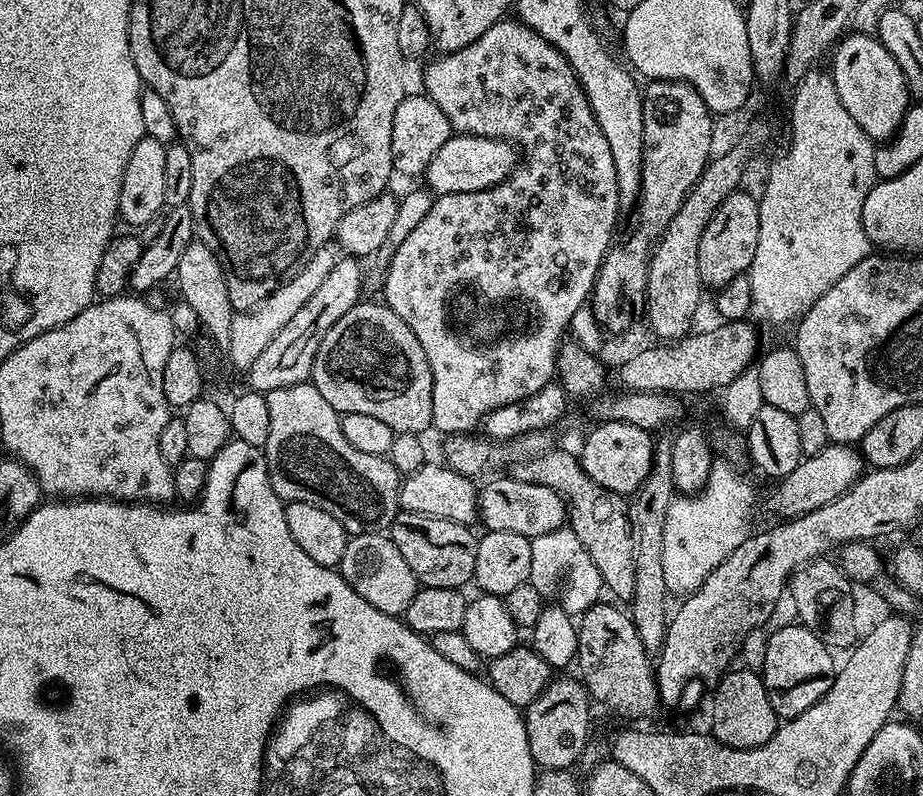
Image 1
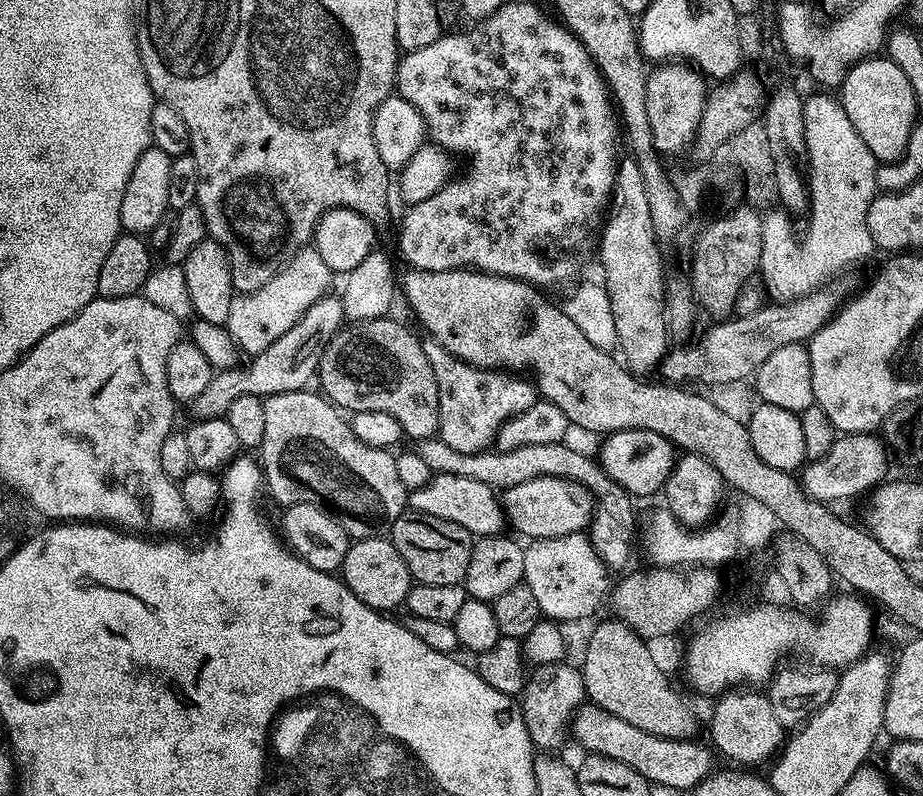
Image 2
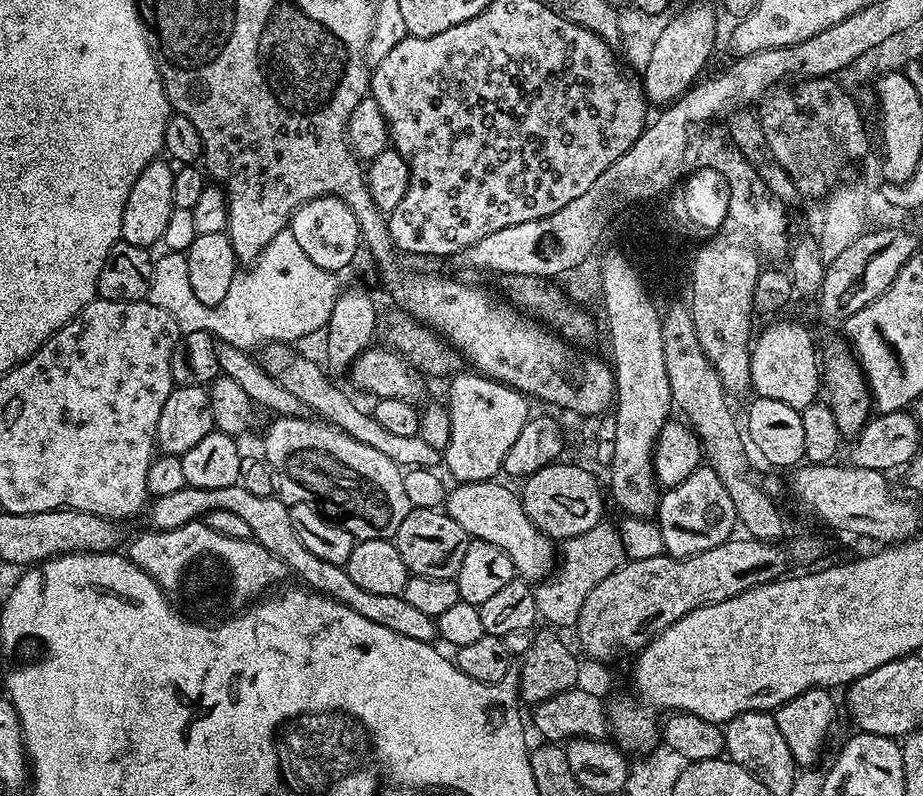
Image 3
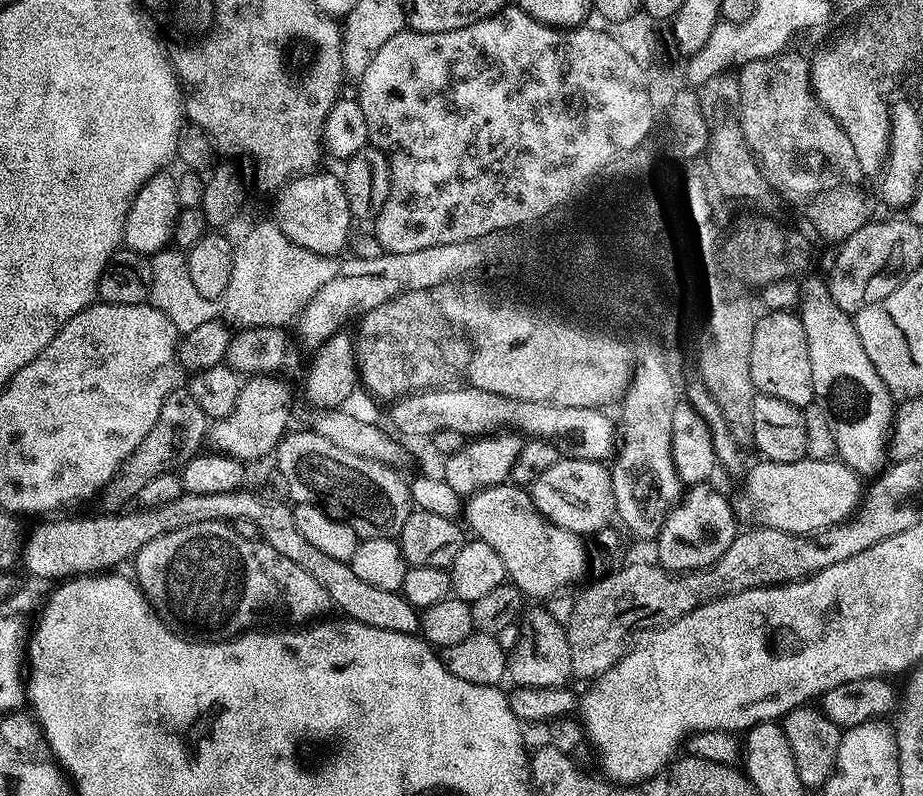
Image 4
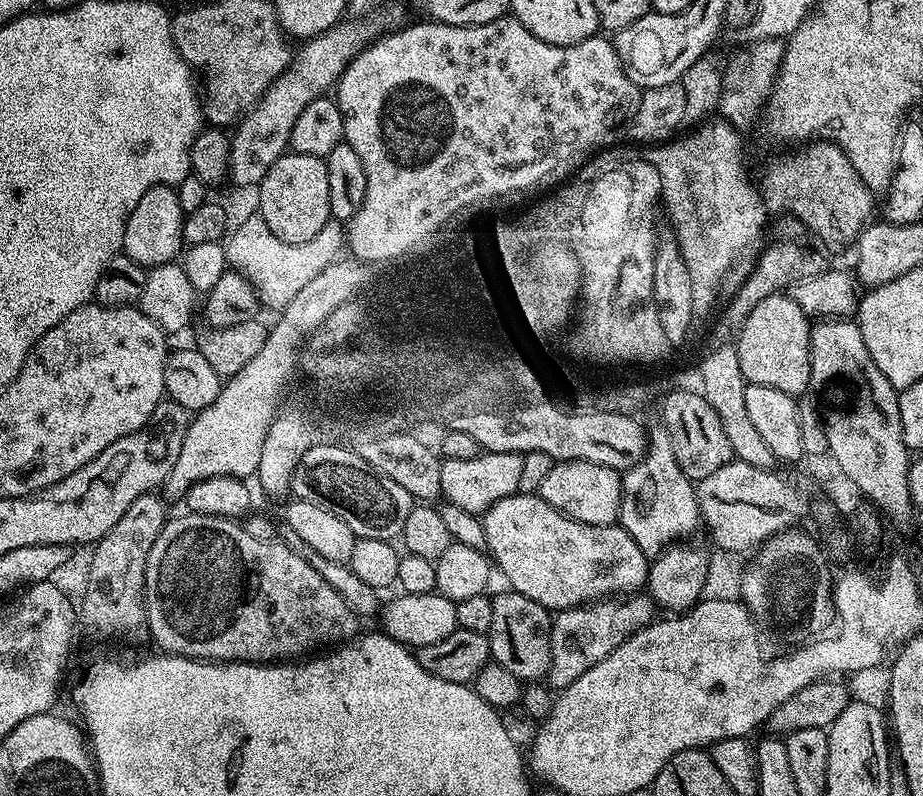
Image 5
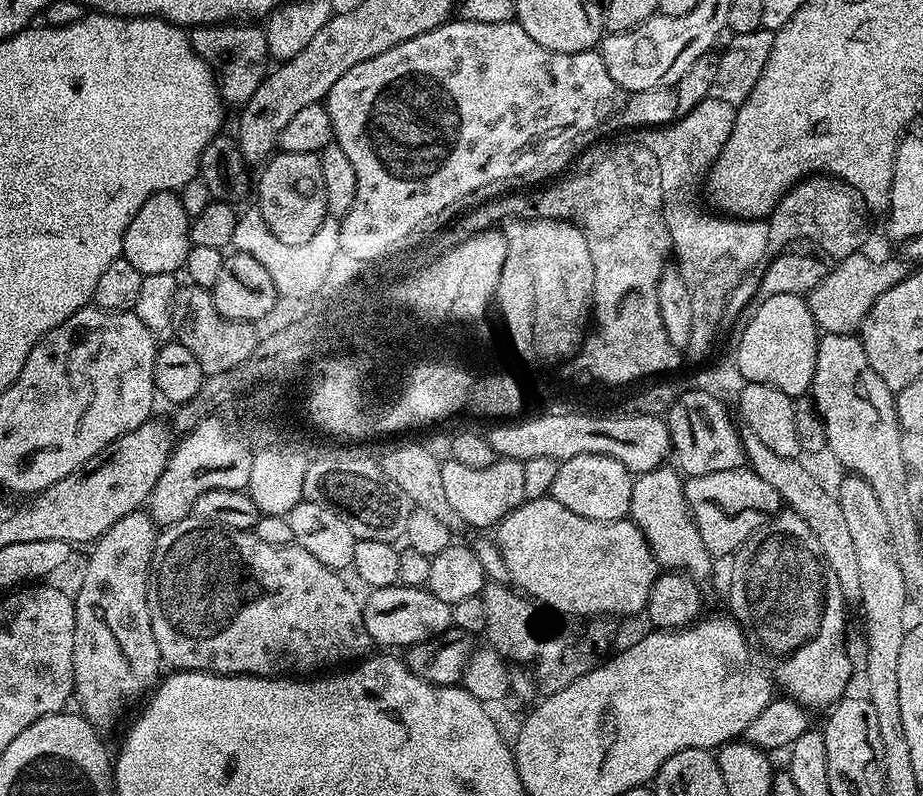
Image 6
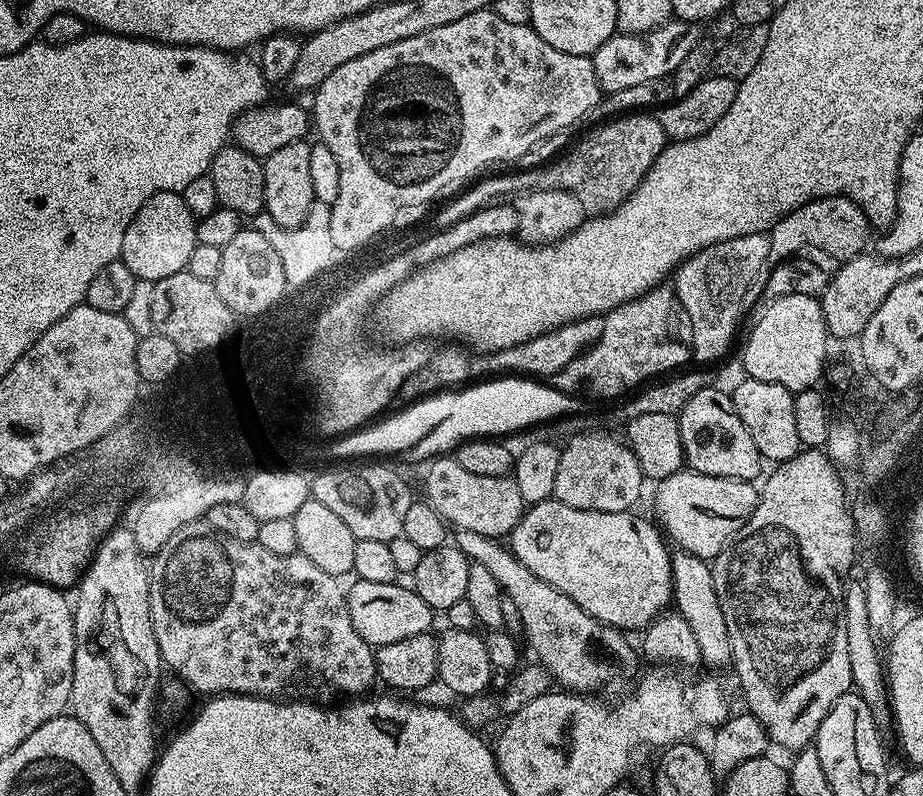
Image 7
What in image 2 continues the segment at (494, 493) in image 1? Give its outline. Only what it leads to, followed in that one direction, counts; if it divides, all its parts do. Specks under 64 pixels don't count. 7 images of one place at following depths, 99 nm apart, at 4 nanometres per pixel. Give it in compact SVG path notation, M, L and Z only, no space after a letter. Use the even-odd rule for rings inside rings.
M539 476L530 482L503 489L502 507L507 523L511 527L513 524L521 532L521 537L528 536L529 541L534 541L583 533L592 523L594 501L591 492L581 484L557 476Z

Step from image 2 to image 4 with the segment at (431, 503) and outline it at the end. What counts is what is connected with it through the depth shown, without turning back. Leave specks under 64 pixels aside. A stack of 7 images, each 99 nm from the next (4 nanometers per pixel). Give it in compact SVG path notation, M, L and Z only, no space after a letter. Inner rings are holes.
M499 484L467 497L466 507L462 512L463 519L468 519L467 527L472 527L471 535L477 540L486 542L498 554L504 567L504 575L520 589L525 597L552 596L563 590L567 584L580 580L588 568L588 552L584 549L585 541L576 532L566 530L554 522L550 522L532 504L532 497L521 485Z

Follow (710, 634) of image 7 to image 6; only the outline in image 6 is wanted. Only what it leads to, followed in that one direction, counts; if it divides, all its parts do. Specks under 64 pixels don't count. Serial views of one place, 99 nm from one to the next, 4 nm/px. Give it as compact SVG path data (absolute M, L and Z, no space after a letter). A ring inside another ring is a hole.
M661 466L639 473L633 479L628 516L646 538L657 565L664 570L688 573L693 580L704 582L712 572L712 551L702 542L698 526L684 497L684 480L675 467Z

